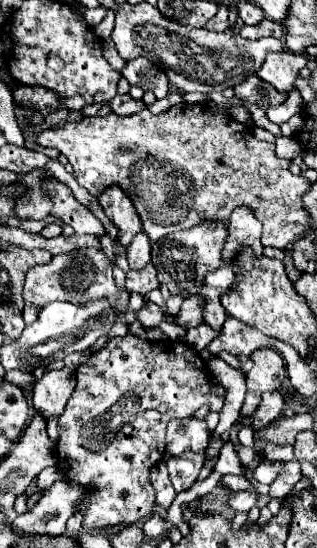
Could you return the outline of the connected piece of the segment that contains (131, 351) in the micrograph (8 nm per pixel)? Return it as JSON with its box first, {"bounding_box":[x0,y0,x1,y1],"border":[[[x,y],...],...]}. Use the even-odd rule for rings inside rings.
{"bounding_box":[57,332,225,530],"border":[[[127,332],[123,338],[111,338],[103,350],[91,354],[91,358],[75,370],[75,380],[75,390],[65,406],[65,412],[59,416],[57,456],[59,468],[65,472],[65,476],[85,488],[85,496],[79,506],[79,512],[85,512],[83,528],[97,530],[143,520],[152,514],[155,506],[155,490],[151,488],[149,472],[165,454],[167,422],[171,418],[193,416],[193,412],[203,404],[217,404],[217,410],[221,410],[225,390],[223,386],[211,384],[207,366],[173,368],[173,340],[149,342],[131,332]]]}

